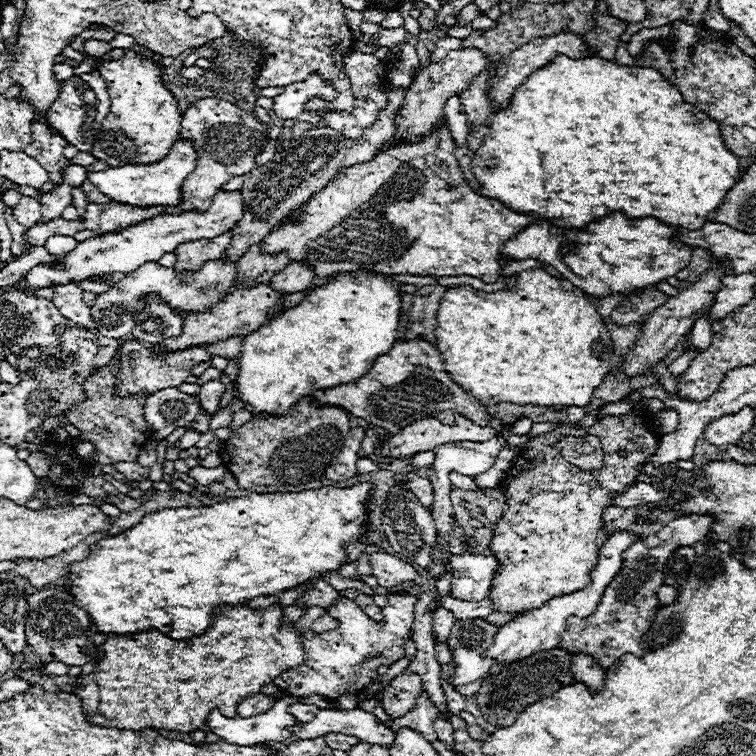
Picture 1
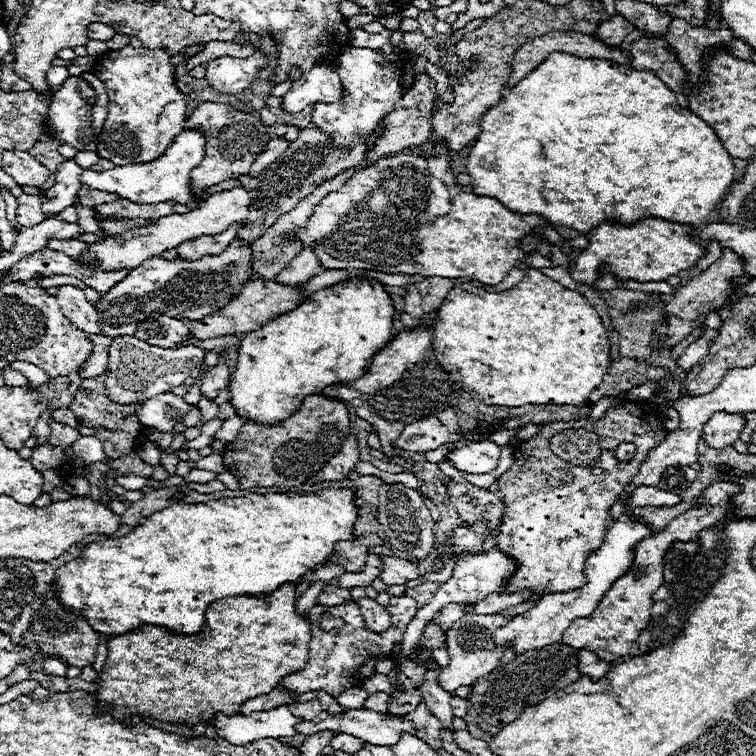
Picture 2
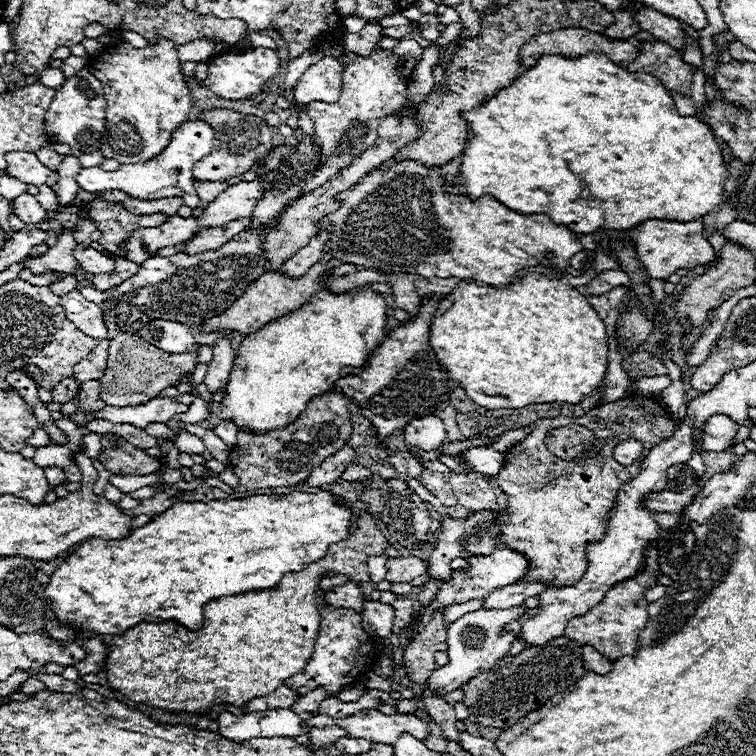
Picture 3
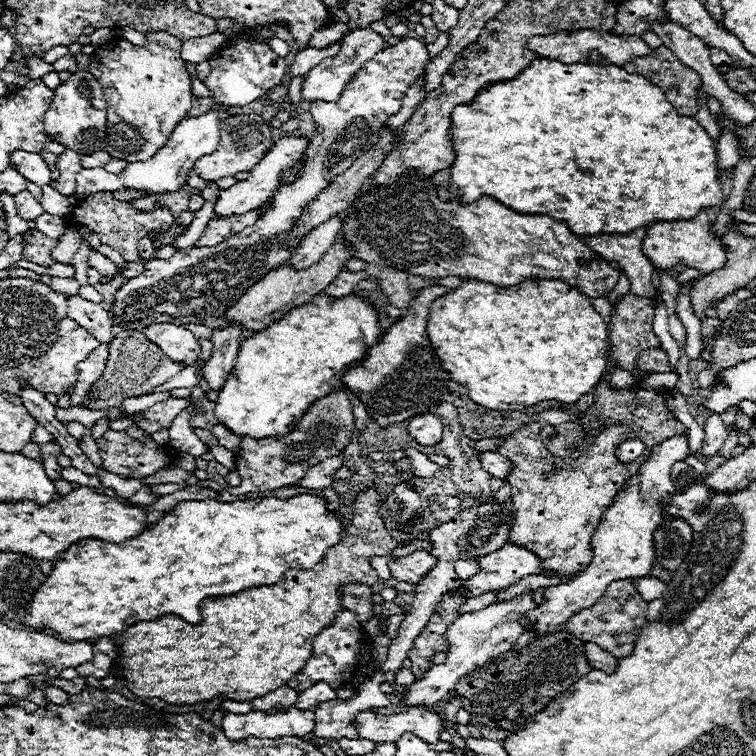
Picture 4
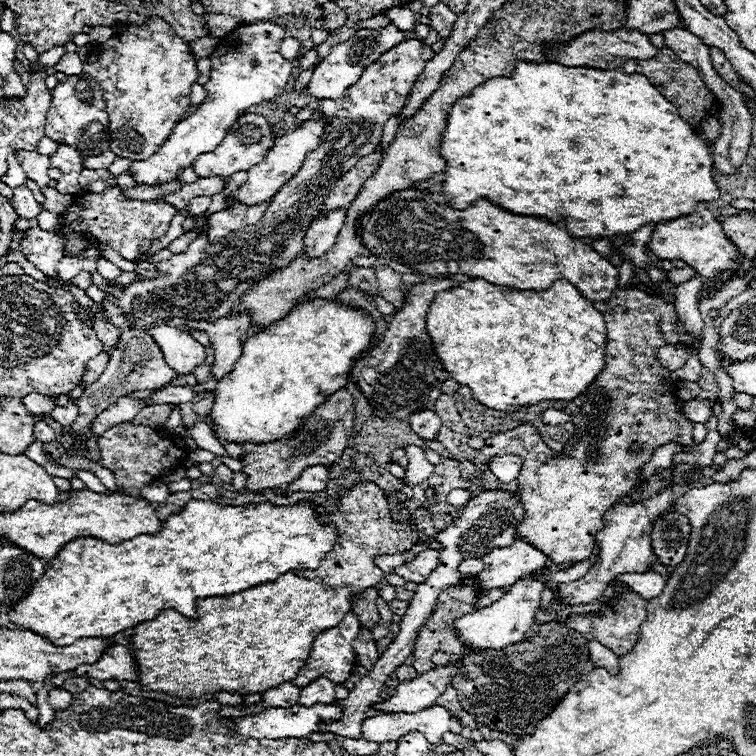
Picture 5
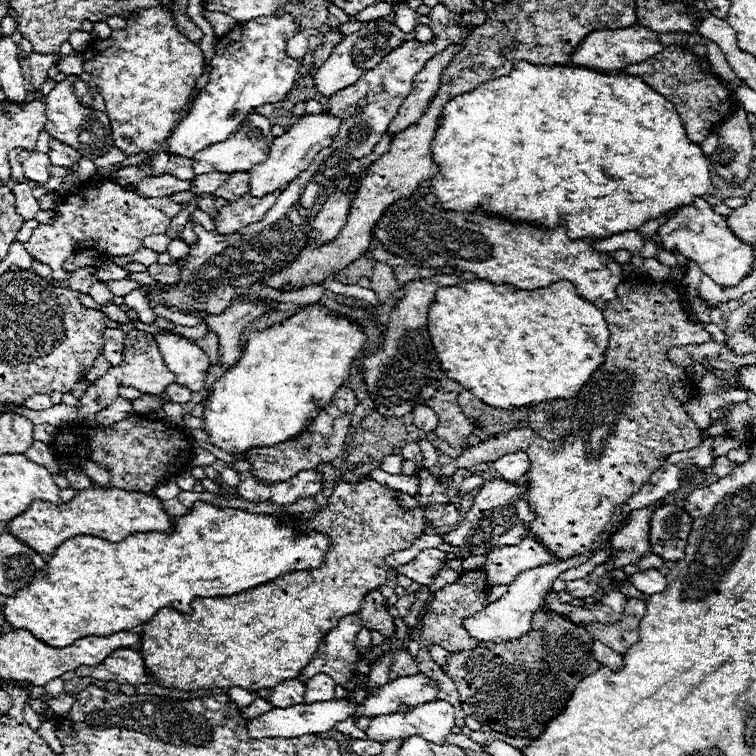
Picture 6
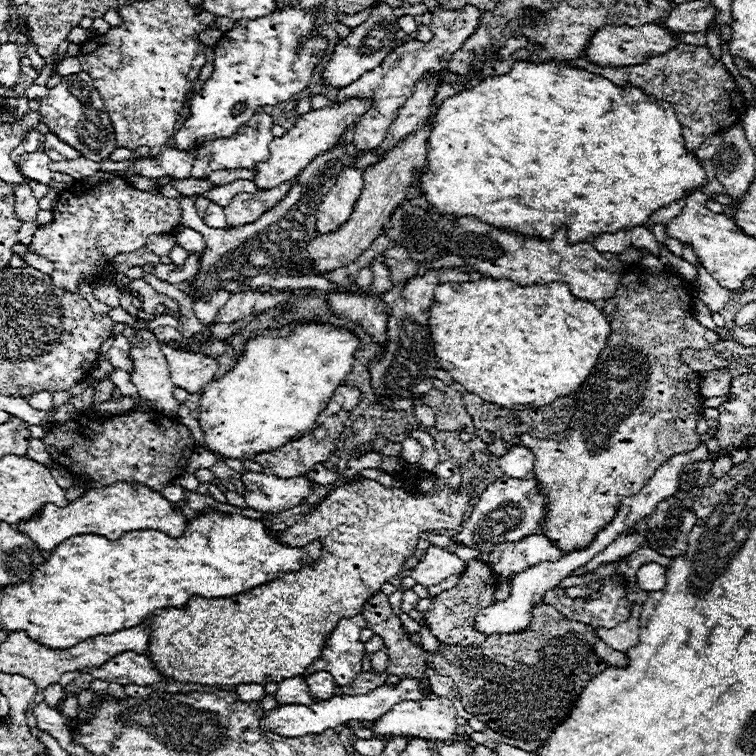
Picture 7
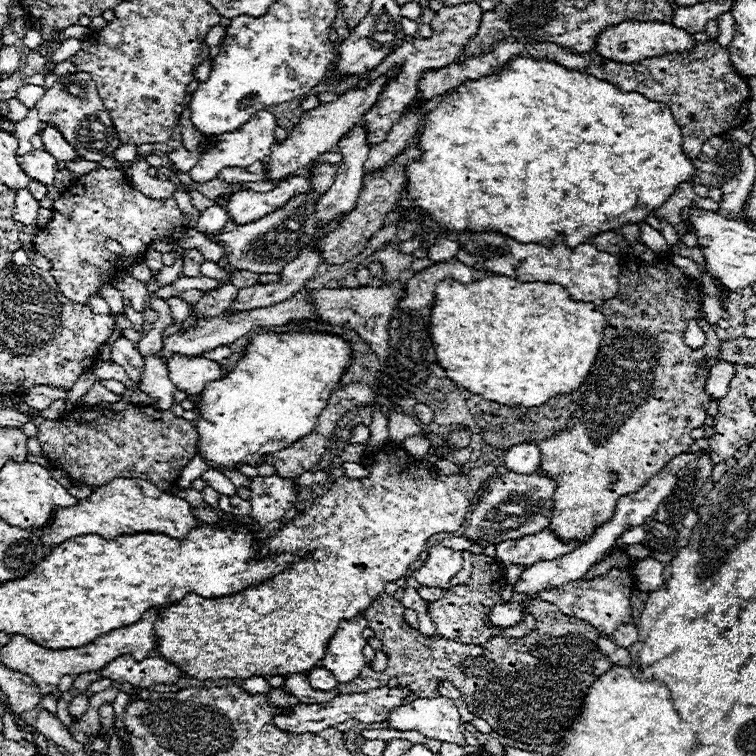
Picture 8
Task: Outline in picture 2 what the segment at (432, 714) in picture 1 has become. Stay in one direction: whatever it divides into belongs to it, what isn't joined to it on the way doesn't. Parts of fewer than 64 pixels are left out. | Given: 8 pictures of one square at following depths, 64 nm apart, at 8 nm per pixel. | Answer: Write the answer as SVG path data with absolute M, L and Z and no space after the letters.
M420 702L420 706L418 706L414 712L406 714L404 718L412 720L412 722L416 724L418 736L424 738L424 742L428 742L428 746L432 746L434 750L442 748L442 738L440 738L442 724L428 712L428 708L426 708L424 702Z

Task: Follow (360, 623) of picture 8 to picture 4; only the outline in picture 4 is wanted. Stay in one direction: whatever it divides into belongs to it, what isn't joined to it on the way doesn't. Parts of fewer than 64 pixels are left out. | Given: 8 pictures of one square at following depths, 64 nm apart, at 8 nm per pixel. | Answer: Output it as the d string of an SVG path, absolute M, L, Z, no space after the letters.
M342 610L342 612L338 614L336 622L334 622L332 626L324 628L324 630L314 638L314 642L312 642L312 644L314 644L312 656L308 658L306 666L304 666L294 678L288 680L288 686L292 686L294 690L302 692L302 690L306 690L308 686L324 680L324 682L328 682L334 690L336 690L336 688L342 688L346 682L350 682L350 678L354 676L354 672L356 672L356 668L358 668L358 656L360 656L362 636L364 636L364 632L362 632L362 626L360 626L356 614L350 612L350 610Z

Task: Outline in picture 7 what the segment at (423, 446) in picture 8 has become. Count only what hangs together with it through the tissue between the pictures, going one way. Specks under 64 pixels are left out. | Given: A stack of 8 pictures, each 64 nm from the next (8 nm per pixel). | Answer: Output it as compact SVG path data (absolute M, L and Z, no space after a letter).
M406 438L404 442L402 442L402 458L404 460L408 460L408 462L418 462L420 460L420 456L422 456L422 452L424 452L424 448L422 448L422 444L418 442L418 440L414 440L414 438Z

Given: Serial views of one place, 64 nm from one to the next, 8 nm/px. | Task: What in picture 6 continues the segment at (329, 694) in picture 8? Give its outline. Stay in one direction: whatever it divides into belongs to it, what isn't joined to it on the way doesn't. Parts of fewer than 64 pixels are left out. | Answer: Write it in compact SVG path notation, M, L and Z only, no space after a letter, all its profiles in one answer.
M284 680L278 686L274 686L274 692L270 696L272 706L294 706L304 702L306 686L300 680Z

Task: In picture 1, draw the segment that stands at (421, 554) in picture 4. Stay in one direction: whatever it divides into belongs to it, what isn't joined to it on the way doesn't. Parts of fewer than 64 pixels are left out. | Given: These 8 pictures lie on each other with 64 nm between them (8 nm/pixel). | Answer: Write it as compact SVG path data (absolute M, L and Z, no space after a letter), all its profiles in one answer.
M372 554L370 556L372 574L378 578L378 584L382 588L394 588L408 580L416 580L418 572L404 560L398 560L390 554Z

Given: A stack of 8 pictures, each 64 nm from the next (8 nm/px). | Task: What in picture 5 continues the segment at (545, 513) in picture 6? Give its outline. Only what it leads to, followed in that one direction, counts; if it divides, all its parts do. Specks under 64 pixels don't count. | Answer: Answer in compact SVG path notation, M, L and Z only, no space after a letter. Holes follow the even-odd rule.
M618 288L614 292L614 298L606 302L604 310L606 318L606 332L608 332L608 346L606 346L606 366L596 376L592 386L588 386L588 396L598 396L598 400L586 404L584 408L584 422L590 422L590 428L586 424L580 424L580 432L574 438L574 444L568 446L562 452L552 452L544 440L540 438L538 430L530 424L522 424L514 430L500 432L486 440L486 446L476 450L472 462L484 462L492 460L494 456L504 454L516 454L524 460L524 468L518 476L518 498L524 504L526 518L518 524L516 532L532 542L532 546L538 546L554 564L566 564L566 562L582 562L590 558L596 532L604 528L604 514L618 502L618 498L628 496L634 486L640 482L638 470L652 458L654 450L660 444L678 442L684 448L694 446L692 436L692 422L686 420L686 416L680 412L678 406L678 382L664 382L664 378L670 378L670 370L664 368L658 358L656 350L666 344L690 344L694 342L694 336L684 328L684 324L676 316L676 306L668 304L660 294L650 294L638 288ZM620 392L620 394L618 394ZM584 432L584 434L582 434ZM638 444L640 452L632 452L632 446Z

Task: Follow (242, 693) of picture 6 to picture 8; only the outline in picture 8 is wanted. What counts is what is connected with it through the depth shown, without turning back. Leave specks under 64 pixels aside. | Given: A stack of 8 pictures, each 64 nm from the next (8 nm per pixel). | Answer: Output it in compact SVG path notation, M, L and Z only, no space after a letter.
M264 676L246 678L246 680L242 680L240 684L246 686L246 692L248 692L248 694L268 694L270 688L272 688Z

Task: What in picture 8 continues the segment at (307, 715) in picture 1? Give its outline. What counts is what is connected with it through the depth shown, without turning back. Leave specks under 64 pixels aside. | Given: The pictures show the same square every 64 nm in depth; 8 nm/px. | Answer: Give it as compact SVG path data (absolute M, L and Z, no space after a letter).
M312 668L308 672L308 680L310 680L312 688L316 688L316 690L332 690L338 686L338 680L326 668Z

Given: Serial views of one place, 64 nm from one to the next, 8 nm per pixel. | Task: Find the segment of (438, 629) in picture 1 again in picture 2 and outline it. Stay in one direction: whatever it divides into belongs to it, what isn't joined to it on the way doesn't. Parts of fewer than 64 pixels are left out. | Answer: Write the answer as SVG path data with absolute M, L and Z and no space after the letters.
M448 604L448 606L444 606L440 612L438 612L438 616L434 618L434 622L446 632L458 618L462 618L464 616L464 606L462 604Z

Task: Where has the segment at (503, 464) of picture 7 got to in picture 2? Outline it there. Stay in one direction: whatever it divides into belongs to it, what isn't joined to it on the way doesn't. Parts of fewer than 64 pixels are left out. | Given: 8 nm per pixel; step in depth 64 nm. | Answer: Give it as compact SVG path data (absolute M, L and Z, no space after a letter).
M472 442L446 456L462 472L486 474L492 472L500 460L500 446L494 442Z

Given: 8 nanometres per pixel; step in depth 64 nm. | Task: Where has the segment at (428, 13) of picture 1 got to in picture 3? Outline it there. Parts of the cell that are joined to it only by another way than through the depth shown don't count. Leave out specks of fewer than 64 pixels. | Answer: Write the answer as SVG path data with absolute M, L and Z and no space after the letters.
M424 14L418 22L420 22L420 34L426 40L436 40L440 36L440 32L438 32L438 18L434 14Z

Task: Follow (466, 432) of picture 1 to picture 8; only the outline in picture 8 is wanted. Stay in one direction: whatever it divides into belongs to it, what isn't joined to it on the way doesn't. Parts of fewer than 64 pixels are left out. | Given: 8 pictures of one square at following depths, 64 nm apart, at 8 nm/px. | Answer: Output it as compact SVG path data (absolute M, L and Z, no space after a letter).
M418 402L418 404L414 406L414 414L416 414L416 418L418 418L420 422L424 422L424 424L430 424L430 422L434 420L432 410L430 410L426 404L422 404L422 402Z

